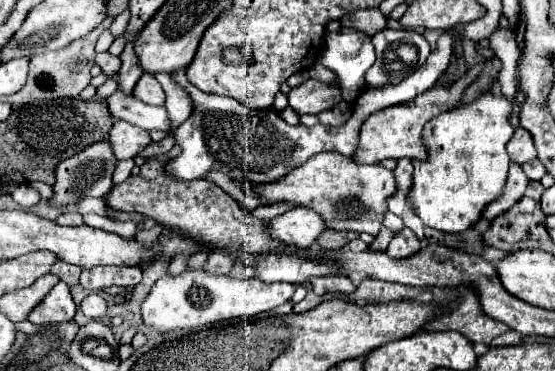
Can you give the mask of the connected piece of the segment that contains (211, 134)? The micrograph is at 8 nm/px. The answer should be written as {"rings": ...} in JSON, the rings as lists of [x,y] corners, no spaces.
{"rings":[[[449,33],[443,35],[437,43],[439,45],[437,51],[433,51],[427,63],[423,63],[413,75],[409,75],[401,83],[365,87],[353,103],[351,117],[339,127],[327,127],[321,123],[313,127],[305,127],[303,123],[289,125],[281,119],[281,115],[275,109],[255,111],[231,97],[201,93],[197,87],[193,87],[187,81],[185,71],[179,71],[171,77],[189,95],[193,95],[195,107],[191,117],[185,123],[181,123],[179,129],[175,131],[175,139],[177,139],[177,145],[181,147],[181,153],[175,159],[165,163],[165,175],[173,181],[193,181],[193,179],[205,179],[209,171],[221,171],[237,183],[251,181],[255,185],[265,185],[265,183],[279,181],[289,171],[303,165],[309,157],[321,151],[337,151],[351,157],[359,147],[359,129],[371,113],[381,111],[385,107],[393,107],[395,103],[405,103],[409,99],[415,99],[419,93],[425,93],[427,89],[437,85],[437,81],[443,77],[443,73],[449,67],[451,43],[453,43],[453,37]]]}

